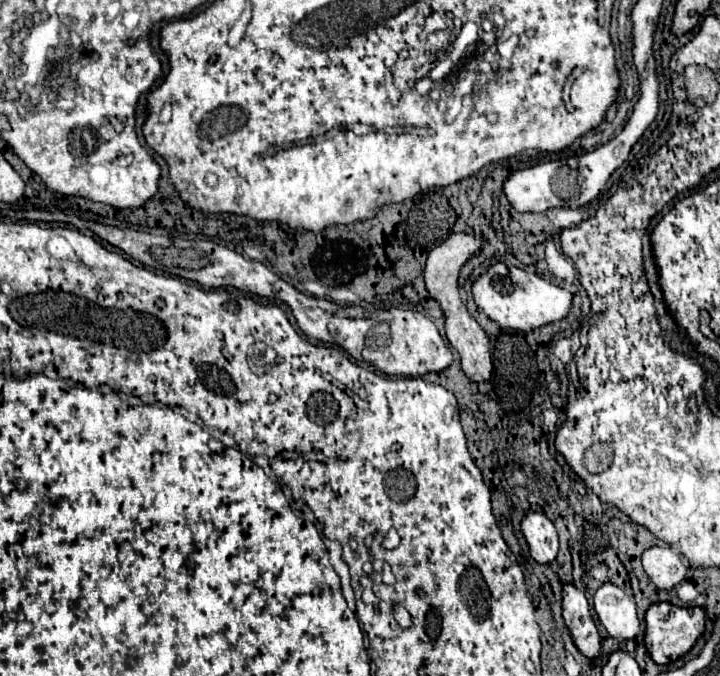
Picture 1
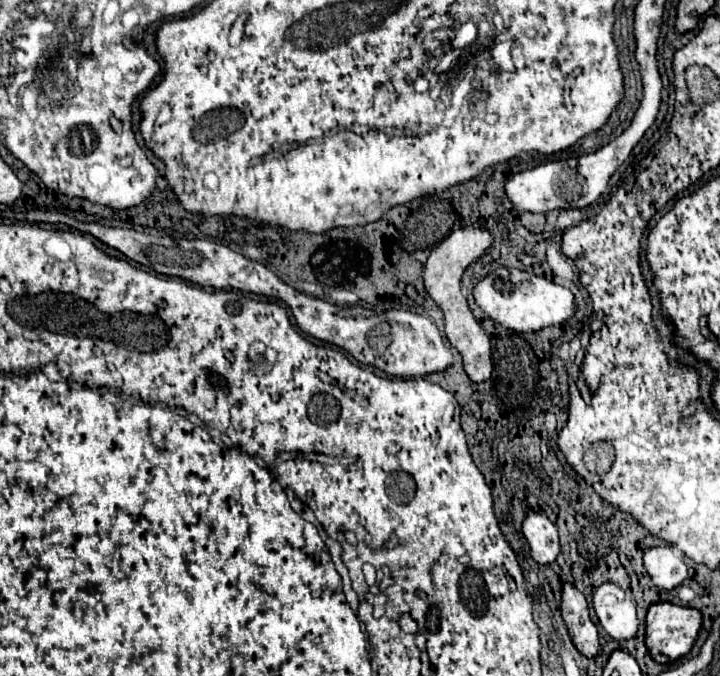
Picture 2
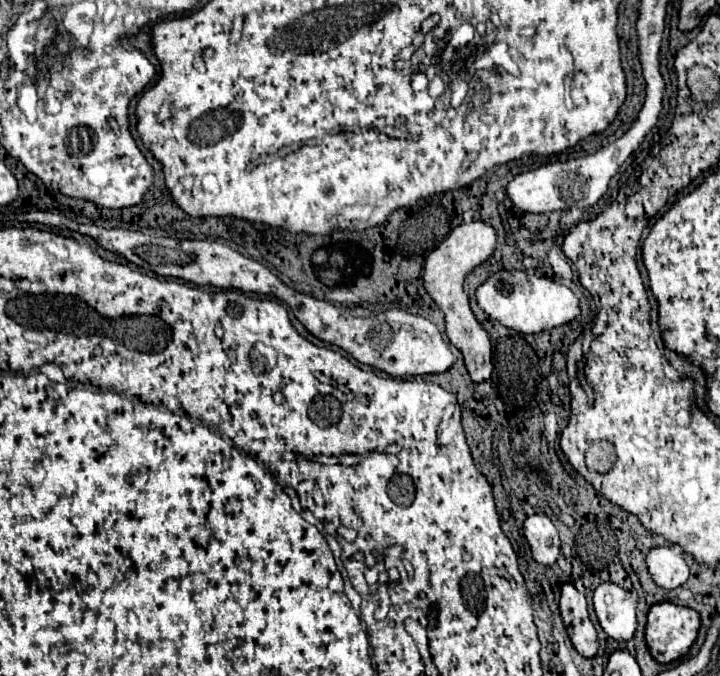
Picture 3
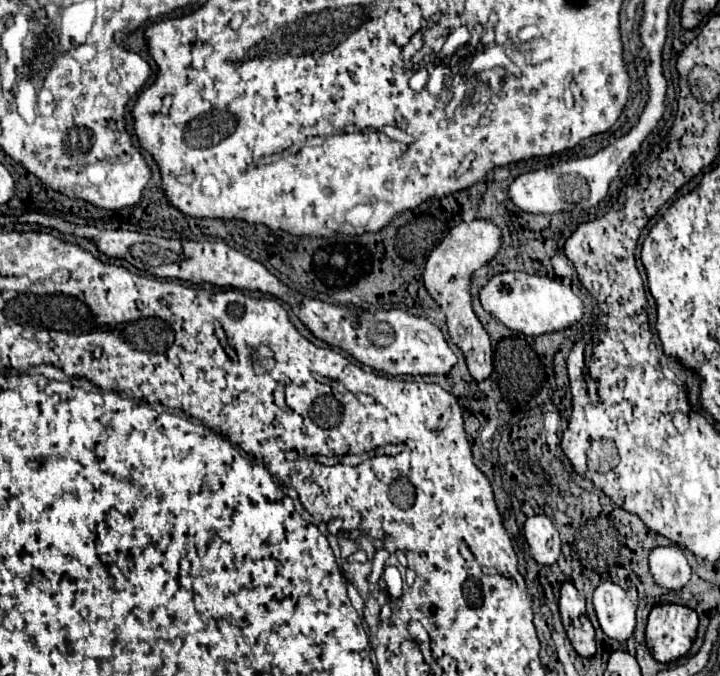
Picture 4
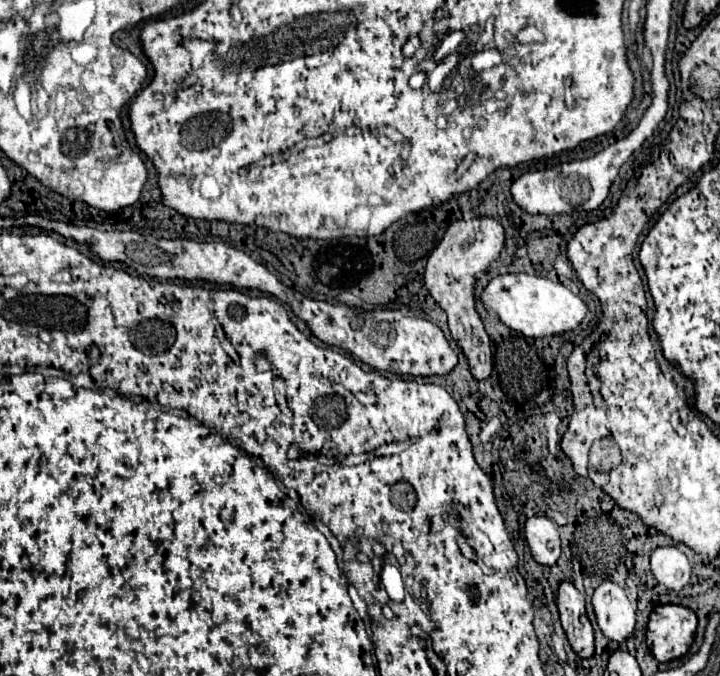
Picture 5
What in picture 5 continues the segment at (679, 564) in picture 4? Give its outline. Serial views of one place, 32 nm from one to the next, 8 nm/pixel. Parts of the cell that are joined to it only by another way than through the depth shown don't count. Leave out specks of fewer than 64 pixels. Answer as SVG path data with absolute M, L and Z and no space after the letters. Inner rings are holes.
M676 546L656 548L650 556L650 570L658 584L680 592L690 580L690 562Z

